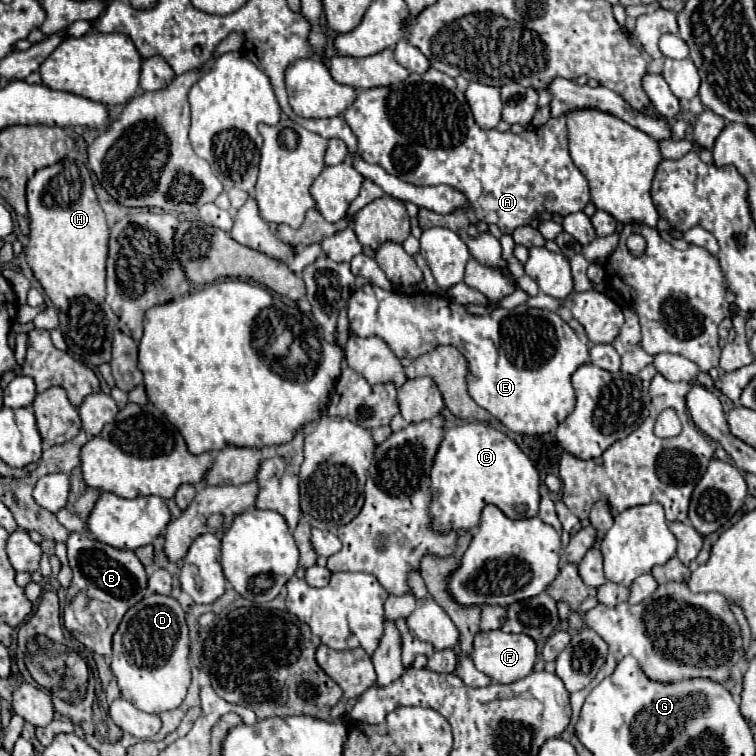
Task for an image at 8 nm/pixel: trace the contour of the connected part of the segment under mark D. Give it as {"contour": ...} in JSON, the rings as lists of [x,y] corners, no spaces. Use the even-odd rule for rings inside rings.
{"contour":[[[162,594],[144,596],[124,614],[112,638],[112,672],[122,698],[150,714],[178,708],[190,686],[188,646],[186,614],[180,602]]]}

